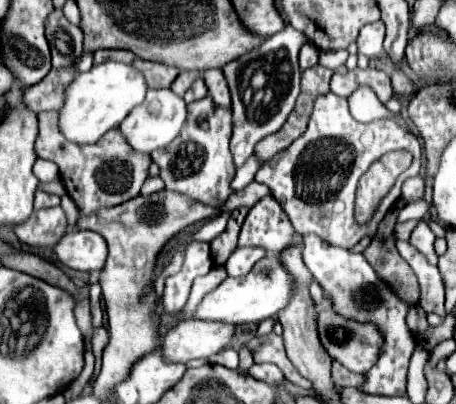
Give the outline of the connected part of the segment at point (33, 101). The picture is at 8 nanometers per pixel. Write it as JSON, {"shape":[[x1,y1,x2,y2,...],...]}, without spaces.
{"shape":[[50,70,42,82,24,88,24,106,34,114,40,114,44,110,60,110,64,102,64,92,74,76,76,74,72,70]]}

